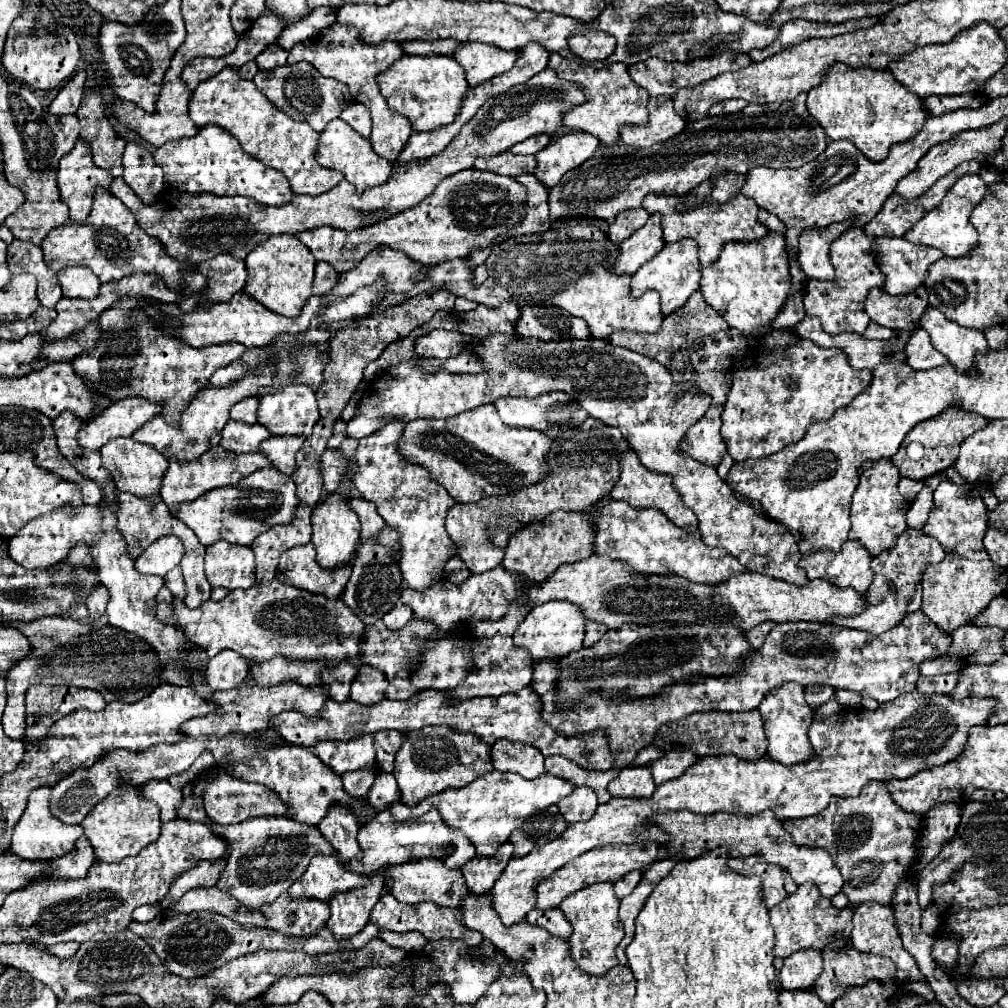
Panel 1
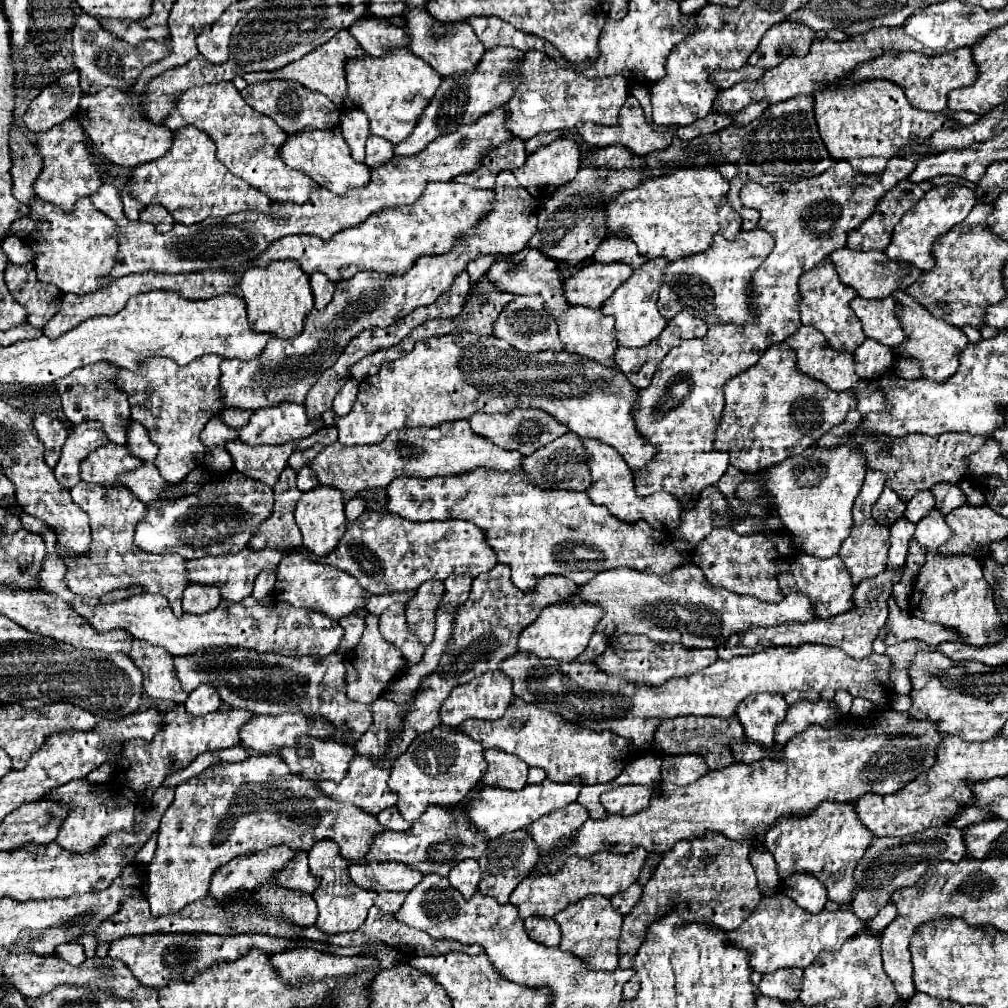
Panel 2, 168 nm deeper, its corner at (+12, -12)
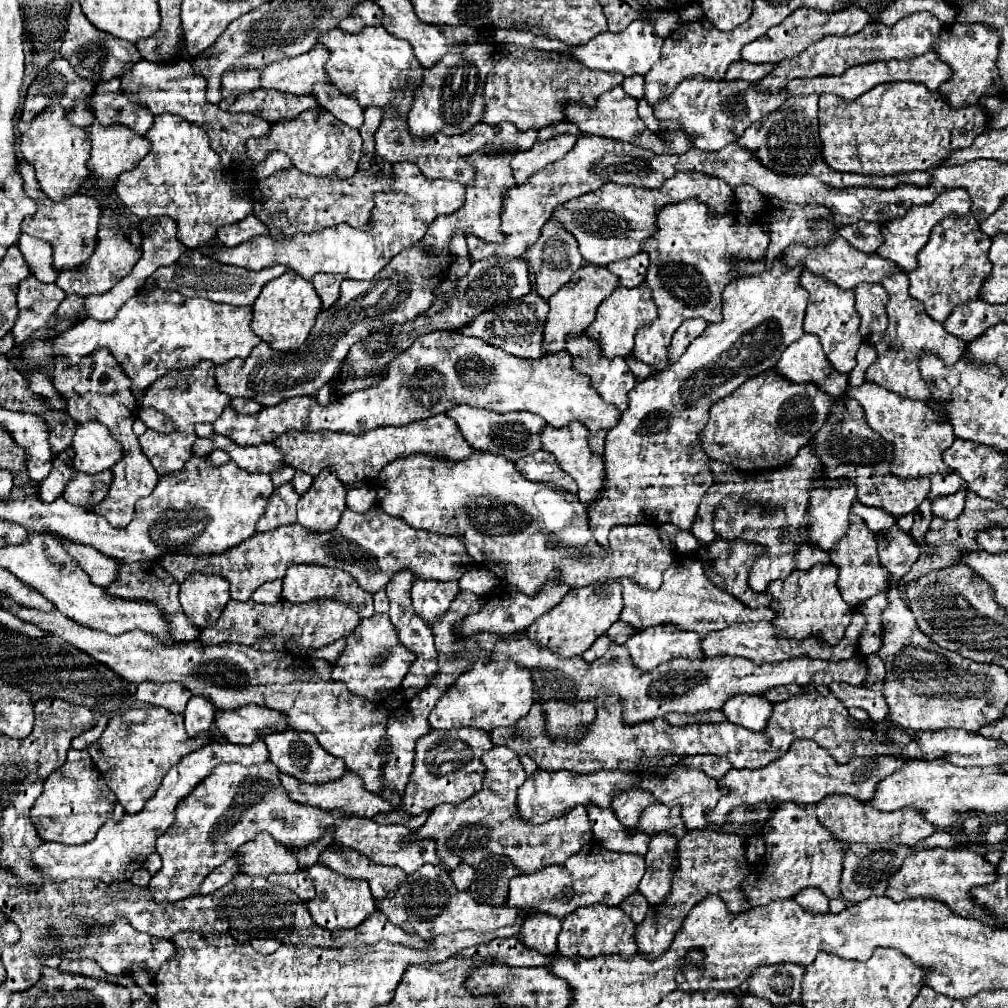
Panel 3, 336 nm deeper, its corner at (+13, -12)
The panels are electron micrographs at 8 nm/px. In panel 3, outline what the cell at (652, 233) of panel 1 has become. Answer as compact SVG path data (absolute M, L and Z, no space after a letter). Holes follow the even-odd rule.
M585 265L579 271L575 271L575 277L571 283L563 285L551 299L549 299L549 315L543 329L543 353L557 353L565 351L565 343L569 337L579 337L589 323L595 319L595 311L603 299L607 299L613 289L619 285L615 275L607 271L607 267L599 265Z

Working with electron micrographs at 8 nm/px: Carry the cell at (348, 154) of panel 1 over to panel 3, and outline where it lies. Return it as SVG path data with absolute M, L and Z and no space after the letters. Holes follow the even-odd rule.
M309 109L303 111L297 119L283 119L279 123L271 123L271 129L265 137L251 137L247 143L247 157L257 165L267 159L273 151L283 151L289 155L291 163L315 177L327 177L327 175L339 175L347 177L357 171L357 163L361 159L361 135L357 129L347 127L343 121L335 119L325 109Z

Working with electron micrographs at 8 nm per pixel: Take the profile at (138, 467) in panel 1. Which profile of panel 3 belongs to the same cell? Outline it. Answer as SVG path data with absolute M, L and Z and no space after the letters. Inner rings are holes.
M99 421L77 425L71 447L75 451L75 471L83 473L101 473L111 469L123 457L119 443Z

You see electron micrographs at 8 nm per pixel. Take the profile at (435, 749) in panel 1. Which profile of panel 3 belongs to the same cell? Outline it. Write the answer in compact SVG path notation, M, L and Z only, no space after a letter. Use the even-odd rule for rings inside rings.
M459 727L455 731L429 731L417 741L415 769L409 777L403 793L403 807L409 815L431 811L439 803L463 803L481 789L485 777L485 765L481 757L493 747L491 737L483 731L471 731L471 727Z

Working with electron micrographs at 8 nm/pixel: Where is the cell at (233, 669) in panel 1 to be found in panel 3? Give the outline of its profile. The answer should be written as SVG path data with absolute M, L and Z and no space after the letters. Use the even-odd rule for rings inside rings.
M193 695L187 703L183 717L185 717L187 735L193 739L193 737L207 733L211 729L211 723L213 723L213 717L215 717L215 705L207 703L207 699Z

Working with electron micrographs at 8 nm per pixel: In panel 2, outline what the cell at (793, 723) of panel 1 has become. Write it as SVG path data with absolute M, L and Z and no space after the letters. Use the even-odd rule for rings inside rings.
M748 695L748 699L744 699L744 703L740 703L740 707L736 709L736 715L744 727L746 737L754 743L760 743L772 761L782 761L784 757L784 747L776 745L774 731L778 723L784 721L786 713L788 713L788 703L784 701L782 695Z

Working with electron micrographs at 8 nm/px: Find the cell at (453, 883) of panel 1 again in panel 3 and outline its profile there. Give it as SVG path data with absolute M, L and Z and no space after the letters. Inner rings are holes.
M337 845L327 847L319 855L319 863L337 871L339 875L367 881L373 891L373 897L377 901L387 899L387 895L391 895L391 891L399 883L403 883L403 879L407 877L401 867L377 865L371 859L367 859L363 853L359 853L355 849L341 849Z

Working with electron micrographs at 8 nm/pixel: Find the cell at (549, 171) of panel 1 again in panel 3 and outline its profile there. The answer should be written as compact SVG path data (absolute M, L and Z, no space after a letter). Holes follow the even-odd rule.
M557 135L543 143L535 141L535 145L527 151L519 151L519 155L515 155L511 159L511 169L513 169L515 181L523 183L535 171L547 167L549 163L563 159L563 155L567 155L571 151L575 141L577 141L575 135Z

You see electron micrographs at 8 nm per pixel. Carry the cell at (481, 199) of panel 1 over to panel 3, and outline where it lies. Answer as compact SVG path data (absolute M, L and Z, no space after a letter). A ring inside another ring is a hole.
M393 163L393 187L389 191L375 193L375 209L369 231L359 231L349 225L335 225L323 231L299 233L285 239L253 237L237 247L215 247L211 259L245 267L251 271L261 271L273 265L287 265L303 279L311 279L315 273L341 273L349 279L373 279L397 253L415 245L423 239L429 223L437 215L447 215L463 207L465 187L457 181L447 179L427 179L421 175L415 163Z

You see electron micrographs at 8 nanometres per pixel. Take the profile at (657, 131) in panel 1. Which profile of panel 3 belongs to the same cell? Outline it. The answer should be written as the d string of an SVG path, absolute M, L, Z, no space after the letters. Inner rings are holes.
M615 87L611 91L607 91L605 95L601 95L593 107L587 107L583 103L567 103L563 107L565 119L575 123L581 133L589 133L589 135L599 135L599 137L607 137L607 139L617 139L617 141L625 141L625 143L633 143L637 147L655 151L655 153L663 153L667 151L667 147L663 147L663 141L659 139L659 135L651 133L647 129L647 125L639 119L637 115L637 99L629 97L623 87Z

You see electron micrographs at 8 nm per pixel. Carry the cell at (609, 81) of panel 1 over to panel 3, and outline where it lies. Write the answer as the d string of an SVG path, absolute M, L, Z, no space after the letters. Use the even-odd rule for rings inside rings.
M503 45L503 59L495 63L495 67L487 75L483 101L483 123L515 123L519 131L543 129L547 125L555 125L565 119L563 105L567 101L579 101L585 105L593 105L595 99L621 85L625 79L623 73L605 73L593 71L581 65L569 53L543 51L535 47L519 47L519 45Z

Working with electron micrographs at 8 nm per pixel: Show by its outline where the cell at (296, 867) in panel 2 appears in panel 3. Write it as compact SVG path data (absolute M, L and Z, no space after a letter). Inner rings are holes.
M259 833L253 841L247 841L235 851L241 873L269 877L271 873L295 873L299 871L295 855L267 833Z

